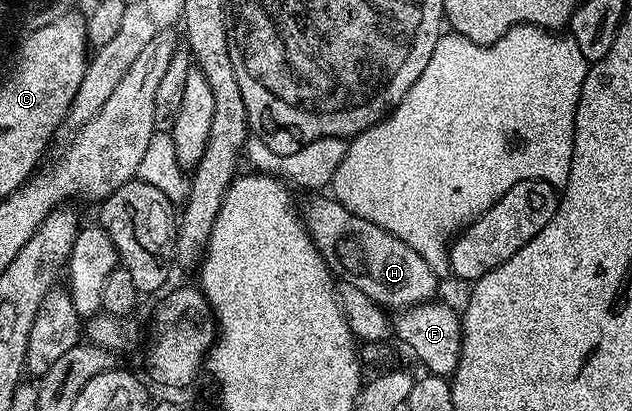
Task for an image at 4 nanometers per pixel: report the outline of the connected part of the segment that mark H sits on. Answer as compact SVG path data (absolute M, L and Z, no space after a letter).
M330 195L316 196L319 196L316 200L308 202L307 209L302 209L303 223L327 267L338 275L340 272L346 283L357 286L361 294L384 310L415 308L419 304L426 304L436 295L435 287L441 284L440 277L436 276L429 262L425 262L425 258L413 250L413 246L405 246L401 238L353 214Z

